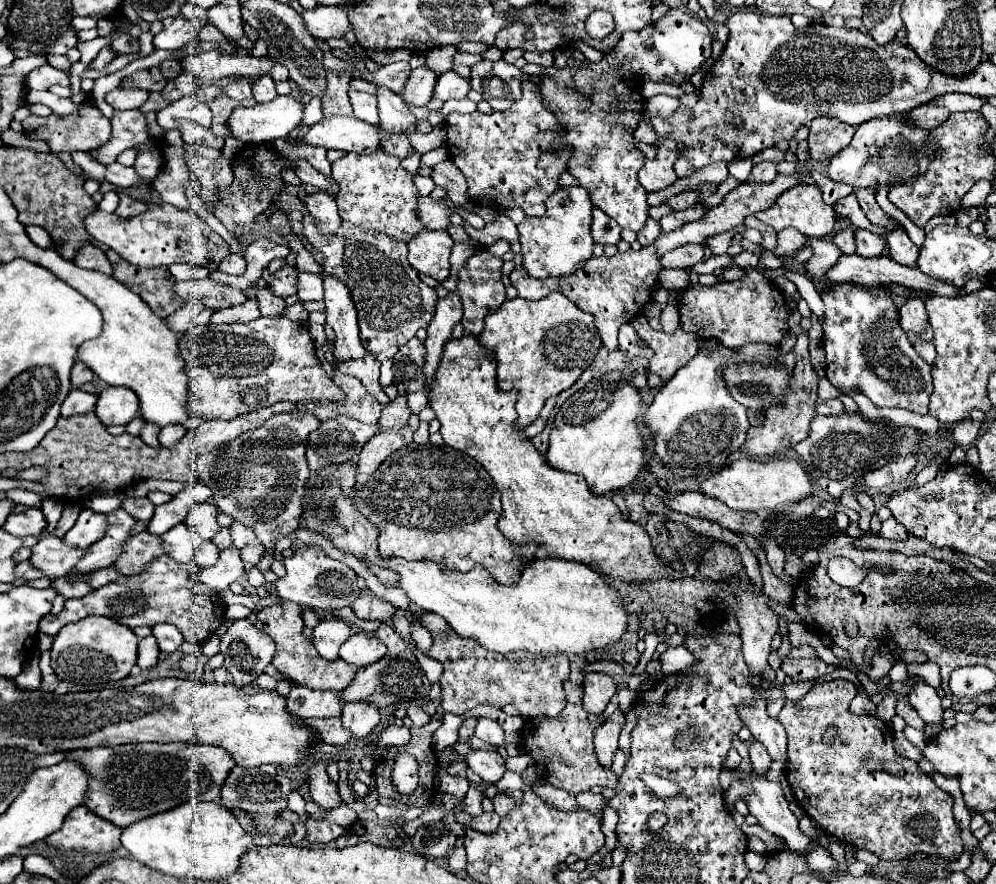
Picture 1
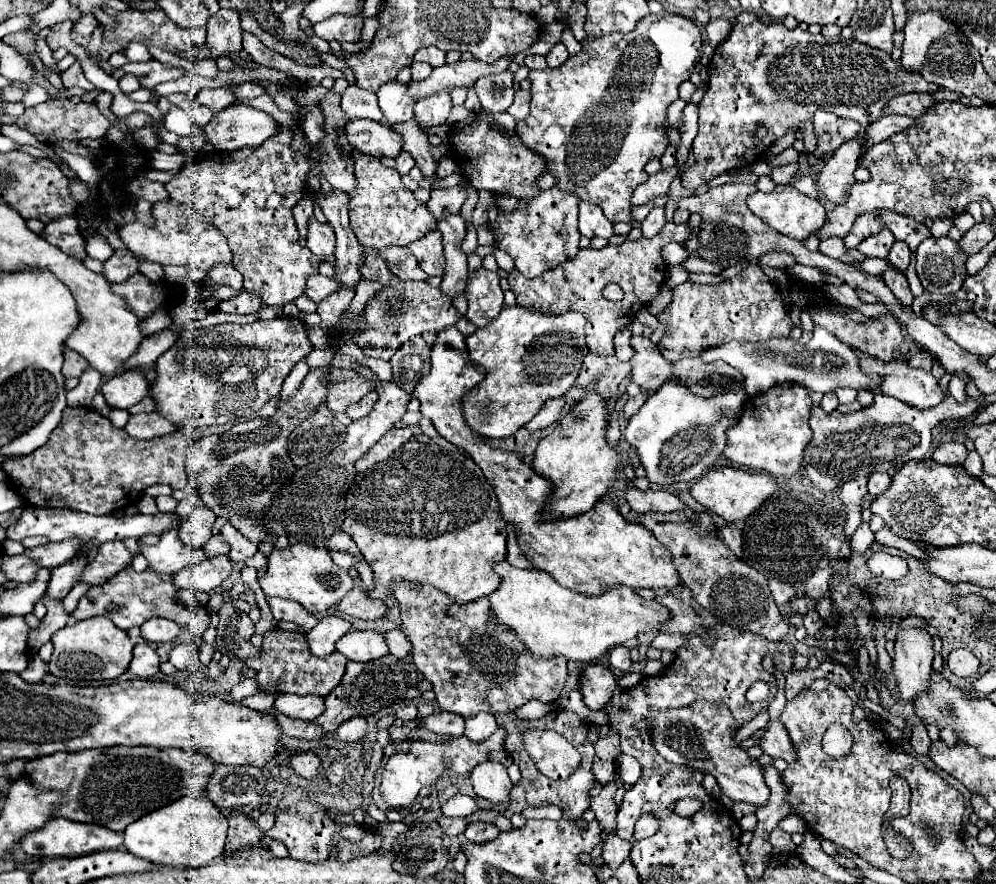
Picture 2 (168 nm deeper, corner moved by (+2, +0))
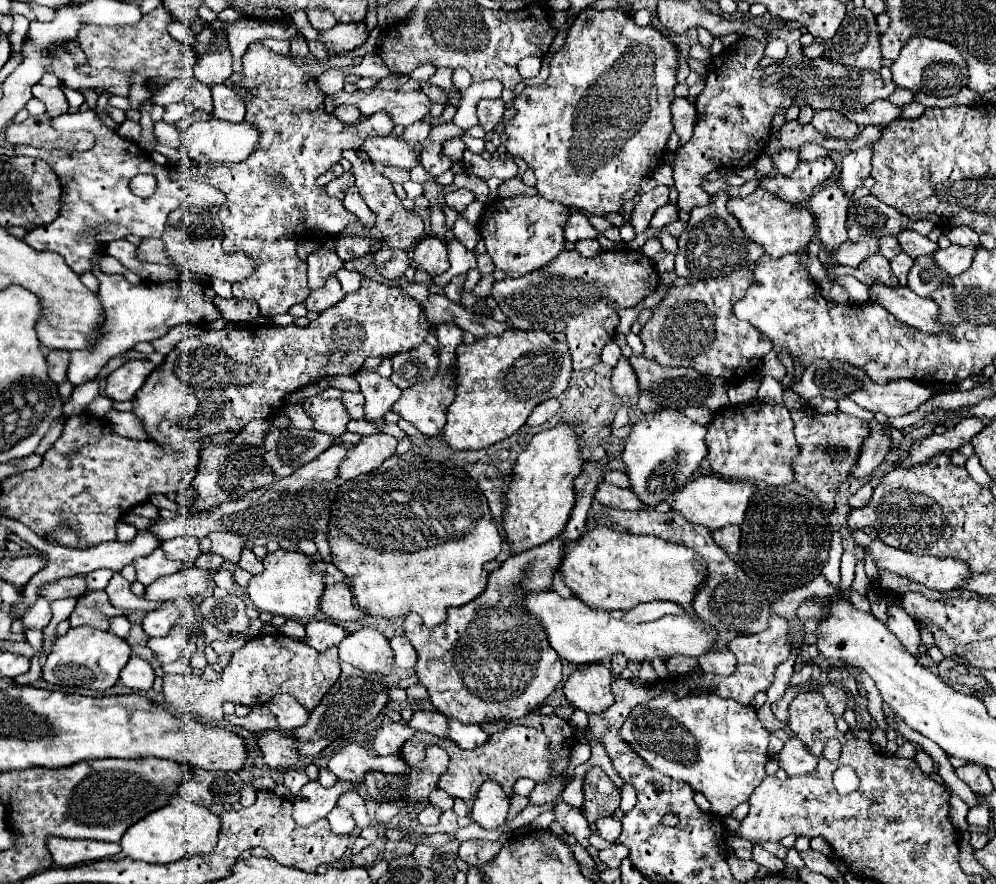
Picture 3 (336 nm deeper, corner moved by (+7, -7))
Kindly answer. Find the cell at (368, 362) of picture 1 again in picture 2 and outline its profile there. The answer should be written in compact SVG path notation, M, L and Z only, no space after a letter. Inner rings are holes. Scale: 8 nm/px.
M332 369L332 377L328 379L328 407L336 411L346 411L346 407L358 399L362 399L368 391L374 391L376 383L366 379L364 375L352 369Z

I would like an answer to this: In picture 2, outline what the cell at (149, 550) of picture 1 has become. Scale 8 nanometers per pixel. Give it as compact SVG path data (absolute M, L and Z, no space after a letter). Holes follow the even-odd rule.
M124 541L102 543L98 547L98 553L92 559L92 563L84 569L80 581L86 581L90 585L100 585L100 583L112 579L114 575L118 575L120 571L124 571L126 567L130 567L132 557L134 555L126 549Z

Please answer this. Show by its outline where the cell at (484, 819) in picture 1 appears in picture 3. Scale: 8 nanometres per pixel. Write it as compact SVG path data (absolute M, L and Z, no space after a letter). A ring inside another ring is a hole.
M467 840L459 846L459 858L469 866L485 866L489 864L501 850L501 842L489 840Z

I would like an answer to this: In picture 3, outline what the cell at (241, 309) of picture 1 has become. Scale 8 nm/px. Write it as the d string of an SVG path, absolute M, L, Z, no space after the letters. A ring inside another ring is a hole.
M215 298L215 306L219 306L223 318L227 322L249 322L259 316L259 306L251 300L239 300L239 298Z

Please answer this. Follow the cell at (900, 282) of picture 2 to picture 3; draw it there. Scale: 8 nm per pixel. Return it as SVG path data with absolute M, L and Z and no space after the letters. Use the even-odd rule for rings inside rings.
M879 252L871 254L867 260L863 260L863 264L859 264L857 268L849 268L849 266L835 266L831 270L831 276L843 276L843 274L851 274L857 280L861 280L863 284L871 284L871 282L881 282L887 284L889 288L899 286L899 282L895 280L895 274L891 272L889 260L885 256L881 256Z

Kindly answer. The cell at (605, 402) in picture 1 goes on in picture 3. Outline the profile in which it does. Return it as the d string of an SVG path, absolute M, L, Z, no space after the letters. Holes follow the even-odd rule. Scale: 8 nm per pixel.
M559 424L551 430L533 436L529 446L519 454L511 470L511 484L505 492L505 510L501 528L511 554L521 554L557 538L575 506L573 480L581 472L583 458L579 456L579 442L571 426Z

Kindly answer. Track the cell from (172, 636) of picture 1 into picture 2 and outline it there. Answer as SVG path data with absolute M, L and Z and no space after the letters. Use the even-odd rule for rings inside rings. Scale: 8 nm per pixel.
M158 617L148 619L140 629L142 629L142 637L152 643L170 643L176 641L176 637L180 635L180 627L174 621L158 619Z

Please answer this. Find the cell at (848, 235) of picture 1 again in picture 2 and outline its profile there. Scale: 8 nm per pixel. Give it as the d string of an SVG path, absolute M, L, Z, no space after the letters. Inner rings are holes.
M866 213L866 215L862 215L860 219L854 221L852 231L844 237L844 245L848 249L854 249L860 241L864 241L864 237L870 237L872 233L878 233L882 229L884 227L876 221L876 213Z

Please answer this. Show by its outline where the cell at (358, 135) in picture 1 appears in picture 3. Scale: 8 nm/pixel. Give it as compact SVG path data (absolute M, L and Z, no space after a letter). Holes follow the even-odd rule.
M397 136L367 138L361 150L369 154L371 162L381 162L385 166L397 166L405 170L413 170L415 166L419 166L419 154Z

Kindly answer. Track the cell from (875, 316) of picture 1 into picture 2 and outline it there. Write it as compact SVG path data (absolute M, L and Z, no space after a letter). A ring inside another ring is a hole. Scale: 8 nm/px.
M854 349L854 353L856 353L856 361L858 361L860 371L864 371L864 373L876 373L876 375L882 377L880 391L884 395L896 397L896 399L900 399L900 401L908 403L910 407L916 407L916 409L930 409L930 407L938 405L940 401L944 401L946 395L940 389L938 379L930 371L910 367L910 363L908 363L908 359L904 355L896 355L890 361L882 361L882 359L876 359L876 357L868 355L868 353L860 353L858 349Z

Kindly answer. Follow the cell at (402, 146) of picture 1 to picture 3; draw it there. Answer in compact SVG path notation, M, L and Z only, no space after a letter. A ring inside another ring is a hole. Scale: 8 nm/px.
M373 164L377 172L381 172L383 176L387 176L391 182L397 182L397 184L403 184L409 180L409 172L407 170L401 170L401 168L391 168L391 166L381 166L381 164Z

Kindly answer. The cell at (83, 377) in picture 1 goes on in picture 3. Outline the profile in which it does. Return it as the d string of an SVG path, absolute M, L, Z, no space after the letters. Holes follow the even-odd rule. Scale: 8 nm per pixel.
M51 350L47 356L47 364L49 364L49 378L53 382L67 380L67 366L69 366L67 350Z

